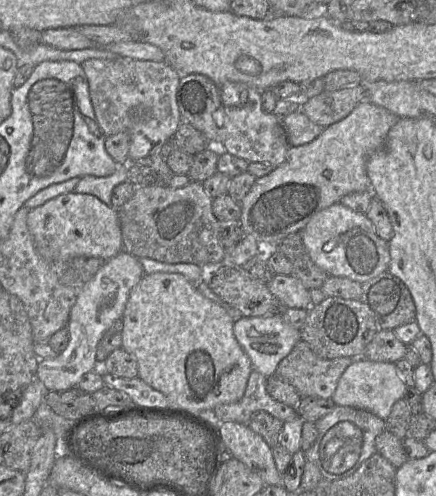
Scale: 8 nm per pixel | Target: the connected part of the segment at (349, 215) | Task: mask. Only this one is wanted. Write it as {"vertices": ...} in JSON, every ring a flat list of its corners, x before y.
{"vertices":[[340,202,316,213,300,233,313,263,329,276,346,277,362,284,388,269,388,243,377,236,366,214,355,212]]}

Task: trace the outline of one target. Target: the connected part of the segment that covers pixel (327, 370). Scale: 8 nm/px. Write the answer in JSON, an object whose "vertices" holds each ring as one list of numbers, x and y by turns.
{"vertices":[[299,340,283,358,275,374,291,384,303,396,331,398,345,369,355,358,325,359]]}

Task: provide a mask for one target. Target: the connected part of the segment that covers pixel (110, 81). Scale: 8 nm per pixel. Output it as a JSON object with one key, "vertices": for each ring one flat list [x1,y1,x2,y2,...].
{"vertices":[[119,57,115,60,88,59,80,65,88,81,91,104,103,135,129,134,128,159,134,161,155,154,175,135,182,122,176,102,180,75,165,62]]}

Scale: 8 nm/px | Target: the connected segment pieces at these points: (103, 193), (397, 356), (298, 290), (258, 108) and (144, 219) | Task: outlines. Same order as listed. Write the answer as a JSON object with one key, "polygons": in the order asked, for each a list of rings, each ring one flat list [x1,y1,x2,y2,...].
{"polygons":[[[117,163,116,170,109,176,82,176,75,186,73,193,94,195,105,204,111,206,112,191,115,186,127,181,127,169,127,164]],[[378,330,360,358,395,364,405,357,406,350,407,345,402,343,392,330]],[[276,274,266,285,271,293,278,298,282,309,309,310,311,307,310,290,292,275]],[[227,82,218,87,222,106,213,114,219,127,215,149,225,150,231,155,250,162,263,162,278,166,286,161,289,144,282,120,262,108,258,90,240,82]],[[191,181,179,188,166,184,136,186,133,196,118,209,122,250,136,258,150,258,165,263,194,263,218,267,224,263,226,249,218,240,219,220,212,211,212,199,202,183]]]}

